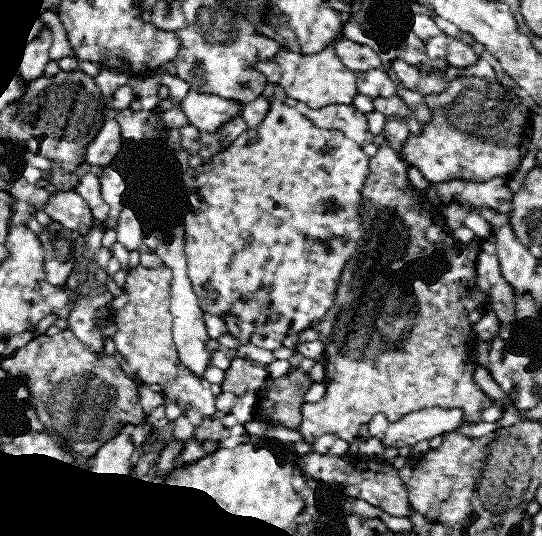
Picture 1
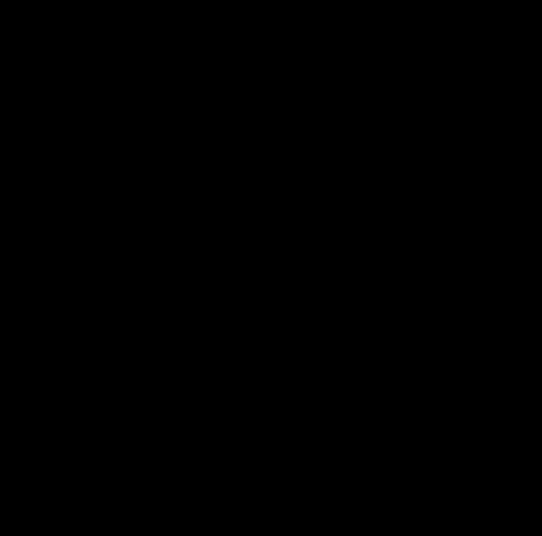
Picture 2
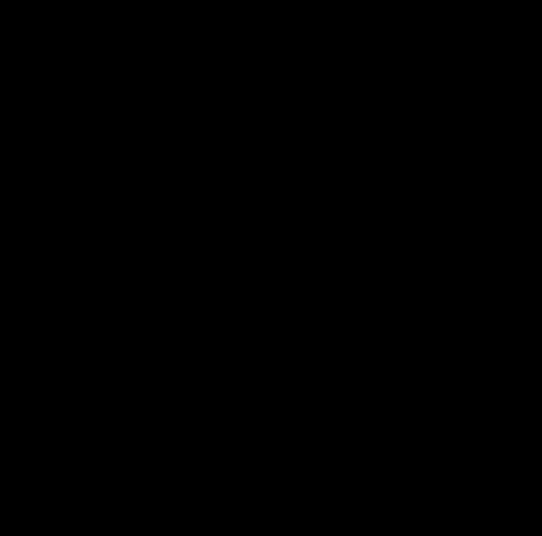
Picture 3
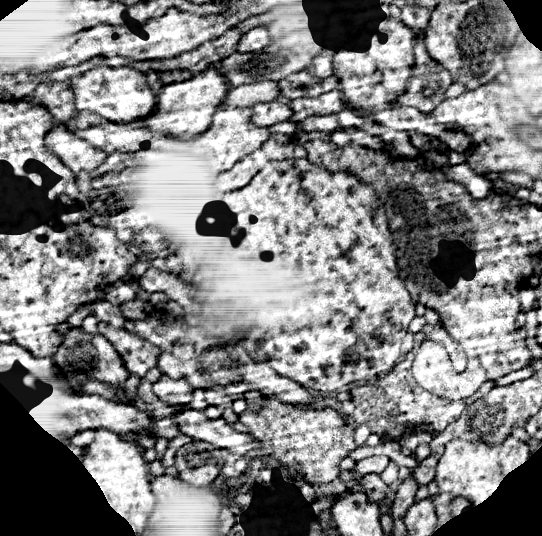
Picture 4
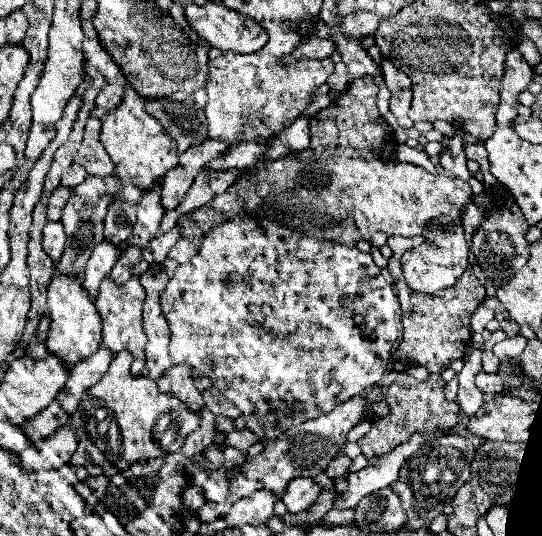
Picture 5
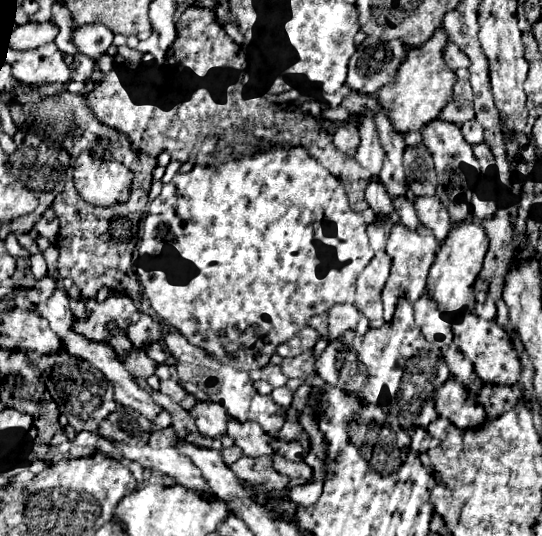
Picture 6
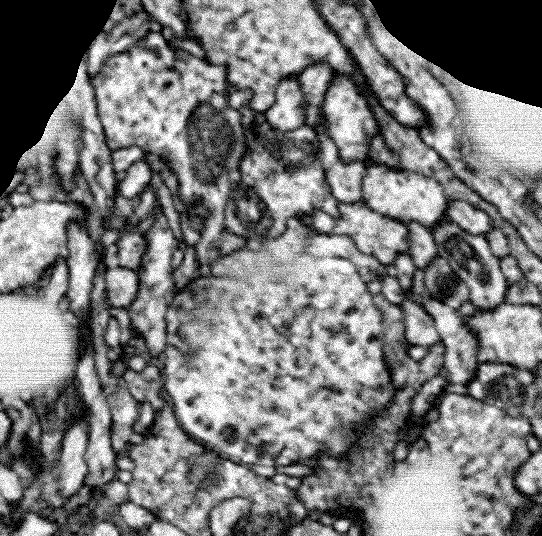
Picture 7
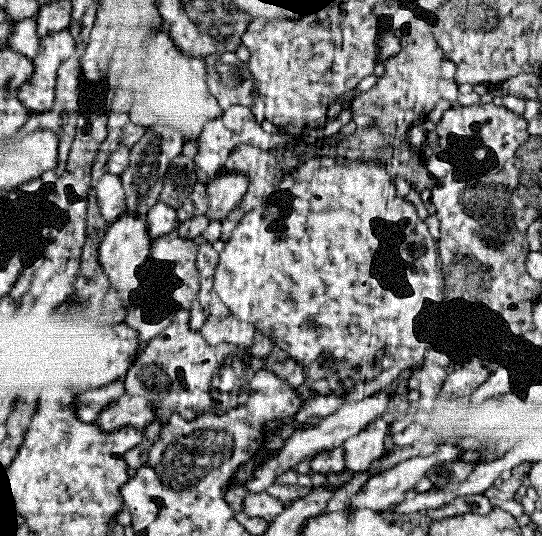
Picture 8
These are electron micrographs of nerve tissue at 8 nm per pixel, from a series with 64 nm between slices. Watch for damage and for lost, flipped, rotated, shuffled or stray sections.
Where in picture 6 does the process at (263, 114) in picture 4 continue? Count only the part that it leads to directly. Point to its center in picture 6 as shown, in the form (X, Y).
(404, 208)

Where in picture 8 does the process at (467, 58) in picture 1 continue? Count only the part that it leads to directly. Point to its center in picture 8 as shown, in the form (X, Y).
(132, 134)

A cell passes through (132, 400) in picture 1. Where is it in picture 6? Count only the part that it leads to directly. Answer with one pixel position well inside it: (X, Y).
(20, 385)

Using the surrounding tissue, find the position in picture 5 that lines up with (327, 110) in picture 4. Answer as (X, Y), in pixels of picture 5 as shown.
(149, 221)

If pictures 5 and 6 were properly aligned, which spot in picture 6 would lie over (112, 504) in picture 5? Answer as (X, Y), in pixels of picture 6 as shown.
(397, 458)

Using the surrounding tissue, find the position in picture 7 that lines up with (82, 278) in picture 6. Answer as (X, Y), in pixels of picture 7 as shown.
(144, 467)

